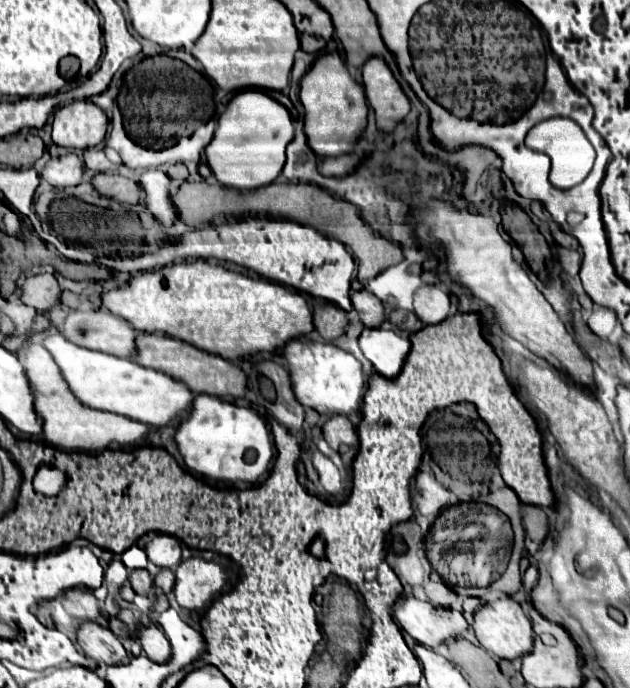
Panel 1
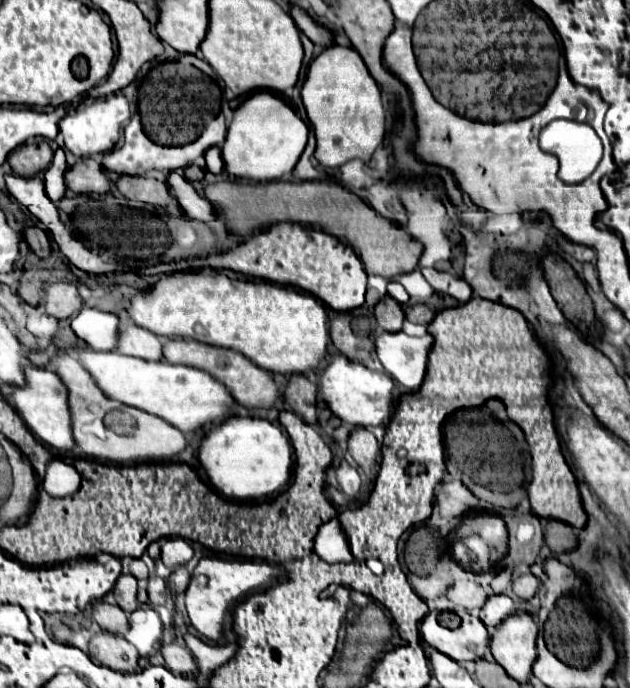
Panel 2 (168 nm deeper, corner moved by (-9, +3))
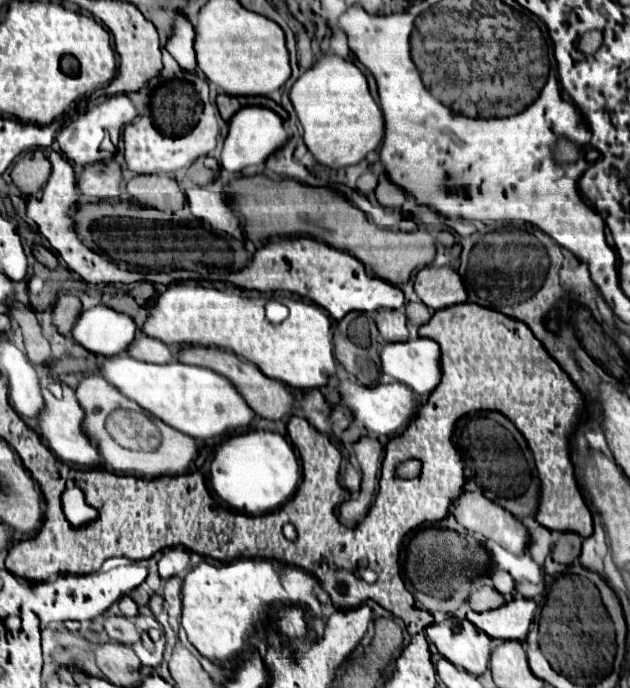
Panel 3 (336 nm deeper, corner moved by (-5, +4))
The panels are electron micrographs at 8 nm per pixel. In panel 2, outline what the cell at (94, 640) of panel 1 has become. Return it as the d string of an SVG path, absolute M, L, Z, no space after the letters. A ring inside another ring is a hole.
M99 632L89 642L89 656L99 656L101 662L107 662L115 672L137 672L139 670L139 652L133 644L129 644L123 636L105 638L105 632ZM103 636L103 638L101 638ZM105 640L105 642L101 642Z

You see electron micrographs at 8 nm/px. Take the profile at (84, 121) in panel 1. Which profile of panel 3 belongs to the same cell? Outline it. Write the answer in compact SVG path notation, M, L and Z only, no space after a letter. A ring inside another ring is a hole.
M127 95L107 97L103 103L99 103L91 111L83 113L75 121L71 121L69 125L63 125L59 129L57 143L61 147L61 153L65 153L67 159L77 163L77 165L89 165L89 163L105 159L107 153L101 153L101 149L99 149L99 145L101 145L99 139L103 139L103 131L111 131L111 141L117 141L119 133L121 133L121 127L127 125L135 115L137 115L137 111L135 111L135 107L133 107L133 103L129 101Z

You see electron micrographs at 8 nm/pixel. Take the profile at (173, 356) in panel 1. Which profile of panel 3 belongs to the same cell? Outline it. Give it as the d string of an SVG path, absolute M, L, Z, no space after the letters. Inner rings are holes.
M183 345L183 349L177 353L177 359L181 363L189 363L189 365L201 365L201 367L207 367L211 371L217 371L219 375L225 375L225 379L229 379L237 391L241 393L241 397L245 397L245 401L249 403L249 407L265 417L265 419L281 419L283 415L287 415L291 411L291 403L293 403L293 397L289 395L287 387L277 381L277 379L271 379L267 375L261 373L261 369L253 363L247 363L247 361L241 361L237 355L225 351L225 349L217 349L217 347L201 347L201 345Z

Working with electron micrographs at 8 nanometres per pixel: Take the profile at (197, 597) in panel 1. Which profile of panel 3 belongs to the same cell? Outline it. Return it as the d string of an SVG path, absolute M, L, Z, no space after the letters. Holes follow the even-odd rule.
M240 558L223 563L209 565L201 561L193 567L183 579L183 627L187 631L189 641L197 647L201 655L207 659L223 661L231 657L239 657L247 651L247 641L251 631L261 625L277 603L301 603L307 605L309 617L317 619L321 615L319 601L313 595L317 581L303 569L273 563L271 559Z

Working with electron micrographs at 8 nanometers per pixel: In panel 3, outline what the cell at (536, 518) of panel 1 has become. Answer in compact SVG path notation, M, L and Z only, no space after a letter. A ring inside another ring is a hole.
M565 531L565 533L557 535L553 551L551 551L553 561L563 563L563 565L571 565L579 557L579 553L581 553L581 537L577 533Z

